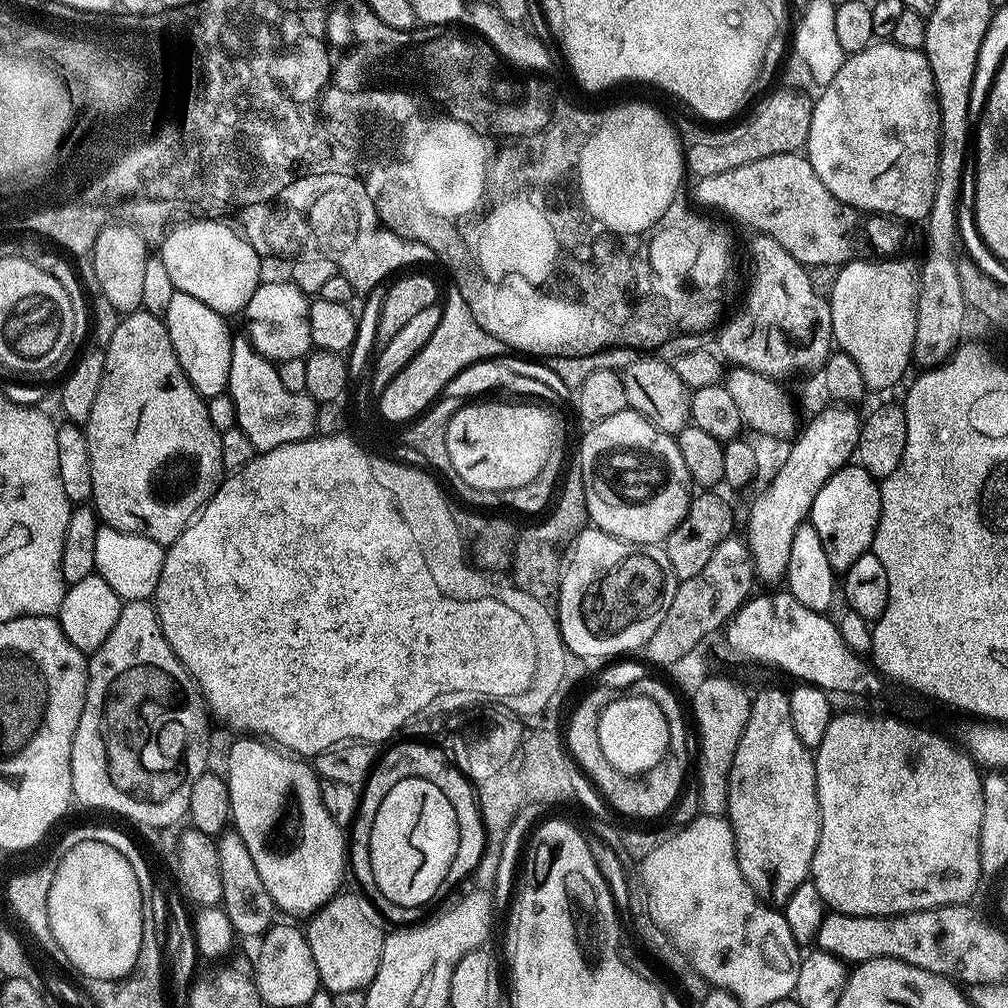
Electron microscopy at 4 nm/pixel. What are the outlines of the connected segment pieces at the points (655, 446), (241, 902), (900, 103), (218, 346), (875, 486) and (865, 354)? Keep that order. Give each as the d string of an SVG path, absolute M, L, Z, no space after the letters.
M625 410L618 414L610 414L610 418L602 418L602 422L591 425L588 433L580 440L580 456L578 463L582 466L582 482L586 486L586 506L588 507L588 519L595 527L609 532L611 536L617 536L620 540L628 540L631 544L660 544L667 541L668 535L684 520L688 513L688 504L694 495L692 479L688 477L686 462L682 462L682 450L678 450L675 439L669 433L658 430L642 414L631 410Z
M224 830L215 837L214 843L218 850L218 870L222 874L222 911L230 918L233 933L237 937L263 937L274 923L274 905L266 886L262 886L258 866L254 866L254 858L250 858L246 842L235 830Z
M873 42L869 44L866 50L851 53L851 55L845 59L843 66L838 70L838 74L835 76L835 78L832 79L832 81L830 81L821 92L824 93L822 93L820 97L818 95L815 97L812 106L812 121L810 122L809 126L808 141L806 143L806 155L808 161L810 162L810 166L814 166L814 174L818 174L818 178L822 178L822 182L826 186L826 190L830 190L830 194L834 194L837 198L839 198L839 200L846 202L851 208L855 208L861 213L889 212L890 215L896 216L892 218L902 218L898 216L905 216L905 218L908 220L923 221L925 217L927 217L928 211L932 208L932 203L934 202L937 179L936 171L940 166L940 102L936 97L936 82L932 77L932 68L928 65L928 57L925 56L921 50L906 50L902 46L898 46L897 44L893 44L891 42Z
M178 291L170 298L170 306L162 319L168 325L174 354L178 354L178 362L194 390L205 398L225 392L234 335L233 329L228 329L229 321L219 312L210 310L206 302L198 302L198 298L190 298L190 294Z
M849 462L837 470L833 476L818 490L812 503L810 522L814 530L818 530L818 538L822 538L822 547L826 550L826 558L830 561L833 573L846 574L864 552L871 549L876 527L880 521L880 484L877 477L869 474L859 463Z
M853 258L839 269L840 272L836 276L836 281L832 284L832 296L830 295L830 303L832 305L832 339L838 345L839 351L850 354L850 358L854 358L854 362L858 364L858 370L862 372L865 389L872 388L892 388L904 376L908 364L913 363L912 347L914 346L914 334L916 333L916 298L918 295L918 280L904 264L899 264L896 258L884 258L881 264L871 264L868 260L859 260Z

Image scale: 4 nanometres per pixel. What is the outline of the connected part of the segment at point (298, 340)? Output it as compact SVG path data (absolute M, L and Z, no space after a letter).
M272 280L269 284L268 281L261 282L242 313L243 319L248 319L246 335L249 344L261 356L273 362L299 360L307 357L312 348L308 321L309 297L301 288L284 280Z

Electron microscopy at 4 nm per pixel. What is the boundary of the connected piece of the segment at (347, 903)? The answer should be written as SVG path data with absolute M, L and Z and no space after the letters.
M344 890L333 896L307 921L310 954L314 954L314 966L318 966L318 978L326 992L364 992L374 982L374 974L378 974L378 962L382 962L386 932L376 925L380 920L380 912L371 899L359 891L353 891Z

